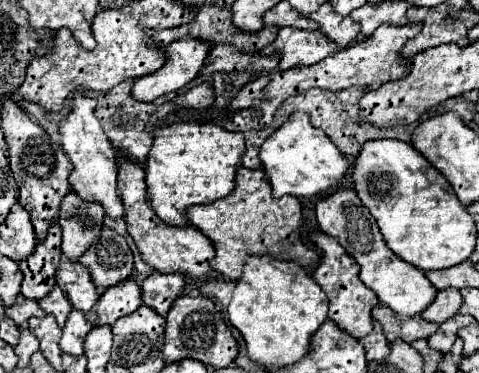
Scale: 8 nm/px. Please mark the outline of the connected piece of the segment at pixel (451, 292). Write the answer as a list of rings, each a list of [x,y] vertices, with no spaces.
[[[447,288],[447,290],[439,290],[437,292],[437,298],[433,300],[433,304],[429,308],[425,308],[421,312],[421,316],[429,322],[437,322],[437,324],[443,324],[445,320],[449,320],[451,316],[455,316],[461,308],[463,300],[461,300],[461,294],[459,290],[455,288]]]

